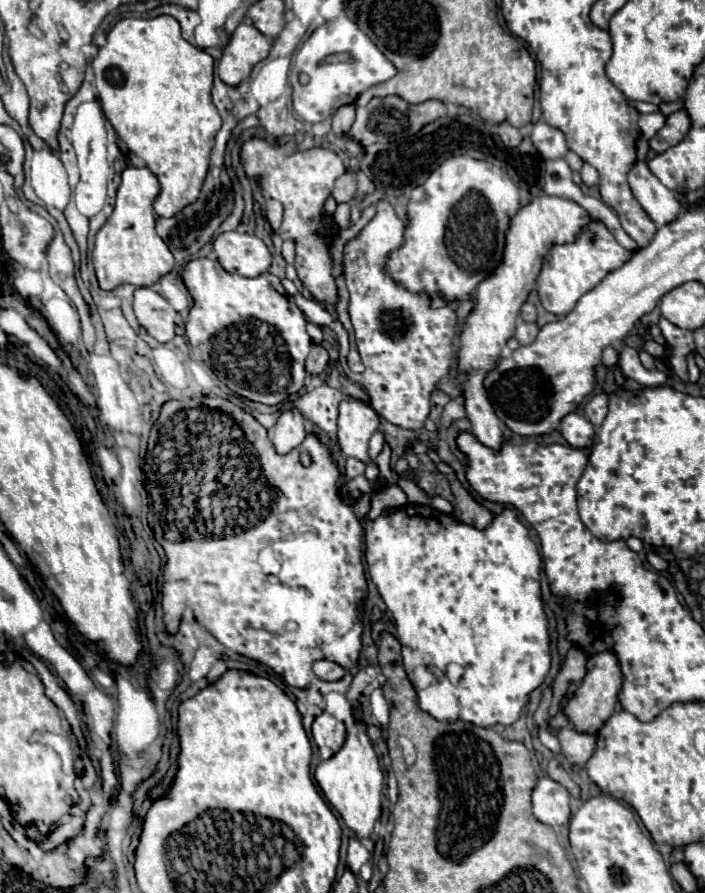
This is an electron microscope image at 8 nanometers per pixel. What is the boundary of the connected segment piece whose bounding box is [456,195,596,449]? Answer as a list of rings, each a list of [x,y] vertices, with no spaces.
[[[538,195],[528,205],[524,205],[512,219],[510,227],[506,231],[506,245],[504,255],[496,271],[488,275],[478,287],[476,287],[476,301],[474,309],[468,313],[466,321],[462,323],[460,331],[460,343],[456,349],[456,365],[460,373],[464,375],[462,381],[462,397],[464,397],[464,409],[472,423],[472,433],[478,437],[480,443],[486,447],[498,449],[502,445],[502,427],[500,419],[492,411],[492,405],[488,403],[488,393],[484,391],[484,379],[492,367],[496,367],[502,347],[510,337],[514,337],[516,331],[516,317],[520,315],[522,305],[526,303],[536,277],[540,273],[544,255],[554,245],[574,243],[580,235],[580,231],[596,221],[584,207],[580,207],[576,201],[560,199],[552,195]]]

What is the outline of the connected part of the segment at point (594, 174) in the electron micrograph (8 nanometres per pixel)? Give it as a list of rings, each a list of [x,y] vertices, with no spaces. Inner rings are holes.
[[[584,163],[584,167],[582,167],[580,175],[582,175],[584,185],[588,185],[588,187],[592,187],[592,185],[596,185],[596,183],[598,183],[598,171],[596,171],[592,165],[588,165],[588,163]]]

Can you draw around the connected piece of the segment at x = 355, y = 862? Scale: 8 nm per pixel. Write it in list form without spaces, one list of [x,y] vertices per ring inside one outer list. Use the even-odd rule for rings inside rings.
[[[350,837],[350,847],[348,847],[348,861],[346,861],[346,865],[348,865],[348,869],[356,875],[356,877],[360,877],[360,867],[364,865],[364,863],[368,863],[370,861],[370,853],[362,847],[362,843],[360,843],[360,839],[356,839],[356,837]]]

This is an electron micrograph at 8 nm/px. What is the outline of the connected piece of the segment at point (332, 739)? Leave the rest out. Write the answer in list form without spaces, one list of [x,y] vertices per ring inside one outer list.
[[[322,713],[314,719],[312,725],[312,737],[320,749],[320,757],[326,761],[332,755],[336,755],[336,751],[340,751],[340,747],[344,745],[344,735],[346,735],[346,727],[344,723],[336,721],[332,715]]]

